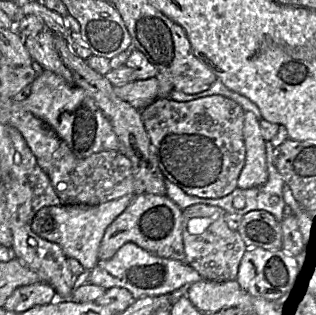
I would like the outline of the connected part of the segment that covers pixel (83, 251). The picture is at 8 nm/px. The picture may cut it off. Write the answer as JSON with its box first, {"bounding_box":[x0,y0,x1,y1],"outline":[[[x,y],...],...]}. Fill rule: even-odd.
{"bounding_box":[31,195,133,271],"outline":[[[125,195],[95,206],[43,207],[36,213],[31,227],[35,234],[58,244],[68,258],[76,259],[86,271],[90,271],[100,260],[99,247],[106,229],[125,210],[132,198],[133,195]]]}

